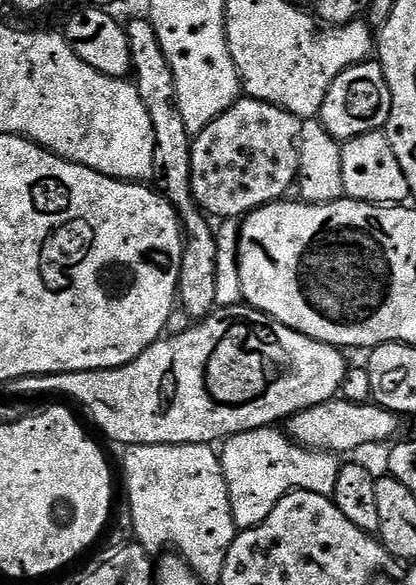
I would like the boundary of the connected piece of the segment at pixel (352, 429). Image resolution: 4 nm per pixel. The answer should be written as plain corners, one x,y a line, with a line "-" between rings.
341,397
313,405
304,411
298,411
286,420
286,434
300,447
310,447
317,451
340,453
355,451
358,447
367,447
370,443
383,443
386,439
394,440
399,431
400,416
383,407
371,403
347,403

